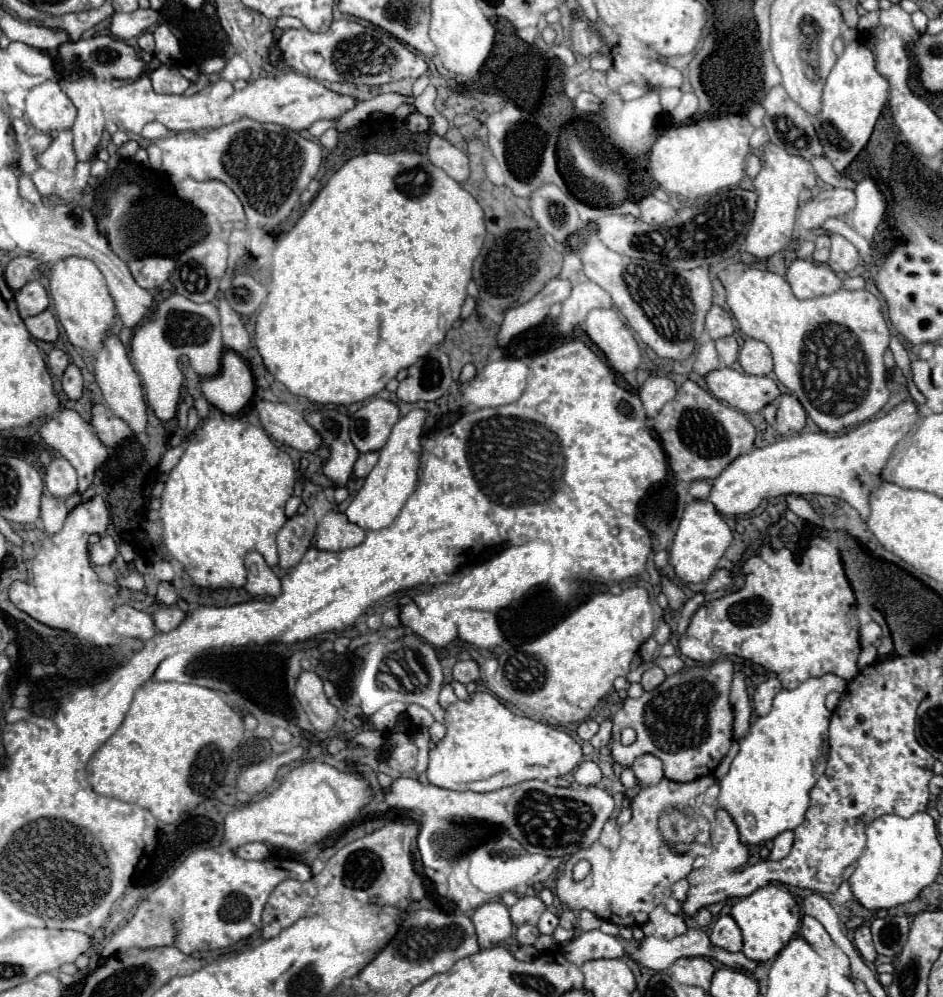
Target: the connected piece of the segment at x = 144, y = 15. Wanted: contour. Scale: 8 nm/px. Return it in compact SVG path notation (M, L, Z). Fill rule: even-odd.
M137 9L133 13L113 13L109 33L121 41L139 37L143 31L159 23L159 13L153 9Z

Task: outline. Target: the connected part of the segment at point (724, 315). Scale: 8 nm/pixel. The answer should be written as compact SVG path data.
M713 305L705 317L705 329L709 333L711 339L719 339L719 337L727 337L733 333L733 321L731 315L721 309L719 305Z

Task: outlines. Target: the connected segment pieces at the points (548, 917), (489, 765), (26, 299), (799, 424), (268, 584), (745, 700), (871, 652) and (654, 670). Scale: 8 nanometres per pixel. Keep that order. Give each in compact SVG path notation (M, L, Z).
M545 911L545 913L541 915L539 923L537 923L537 927L539 927L539 931L541 931L543 935L553 935L553 931L555 931L557 925L559 925L559 919L557 919L557 915L553 915L551 911Z
M477 691L471 695L471 701L457 701L445 709L445 723L447 733L445 737L429 751L431 763L427 767L427 777L431 785L453 789L453 791L495 791L501 787L517 785L527 779L539 779L547 781L549 777L563 777L571 773L583 759L581 745L567 735L561 729L555 729L551 725L533 721L523 715L515 715L509 707L505 707L501 701L497 701L491 693Z
M29 281L23 285L23 289L15 295L17 309L21 319L27 319L31 315L39 315L49 307L49 295L45 287L39 281Z
M785 393L781 395L779 403L777 403L777 419L775 419L775 429L777 433L785 433L787 435L795 435L799 433L807 423L807 413L803 409L803 405L797 401L797 397Z
M249 551L243 560L243 566L247 569L245 589L251 595L277 597L281 593L279 577L271 571L271 567L265 563L261 553Z
M735 693L733 697L733 735L739 739L749 733L749 719L751 719L751 705L747 693Z
M869 645L869 647L863 647L858 659L859 669L862 670L867 666L872 665L875 661L877 661L877 658L877 649L875 649L873 645Z
M651 667L651 669L647 669L647 671L643 673L641 685L643 685L645 691L651 691L651 689L655 689L657 685L661 685L663 679L665 679L663 669L661 669L661 667Z

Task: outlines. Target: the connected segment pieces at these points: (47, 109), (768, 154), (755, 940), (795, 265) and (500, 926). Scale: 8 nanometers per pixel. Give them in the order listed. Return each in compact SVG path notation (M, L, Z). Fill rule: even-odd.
M45 81L27 95L27 119L43 133L71 129L75 121L75 105L61 91L57 81Z
M767 143L763 149L763 169L767 171L759 171L759 175L753 179L753 187L757 193L757 209L745 239L747 253L753 253L759 259L767 259L773 253L783 251L787 247L787 243L791 241L795 215L801 209L797 197L803 189L815 187L815 181L817 181L809 161L805 161L801 155L785 153L785 149L773 143Z
M765 885L755 893L741 897L731 907L731 917L737 921L743 933L743 955L757 963L771 961L795 937L801 921L797 901L787 889L779 889L775 885Z
M795 259L787 269L787 281L797 299L813 299L841 289L841 279L827 267L805 259Z
M501 901L483 903L481 907L475 909L471 919L477 929L477 939L481 949L495 947L497 943L505 941L513 931L509 909Z

